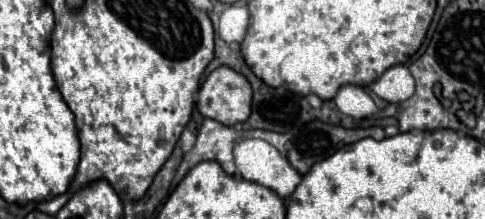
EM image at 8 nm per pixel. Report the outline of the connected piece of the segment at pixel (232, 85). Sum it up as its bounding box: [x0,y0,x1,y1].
[196,67,252,127]

